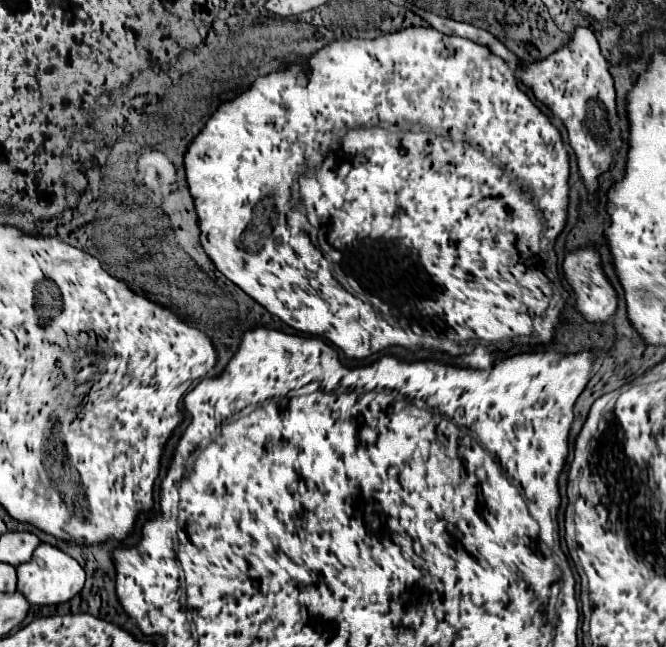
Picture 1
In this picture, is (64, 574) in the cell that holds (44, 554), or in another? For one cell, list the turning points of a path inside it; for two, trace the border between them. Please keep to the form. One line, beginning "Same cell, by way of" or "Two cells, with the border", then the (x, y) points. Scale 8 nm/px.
Same cell, by way of (51, 567)

